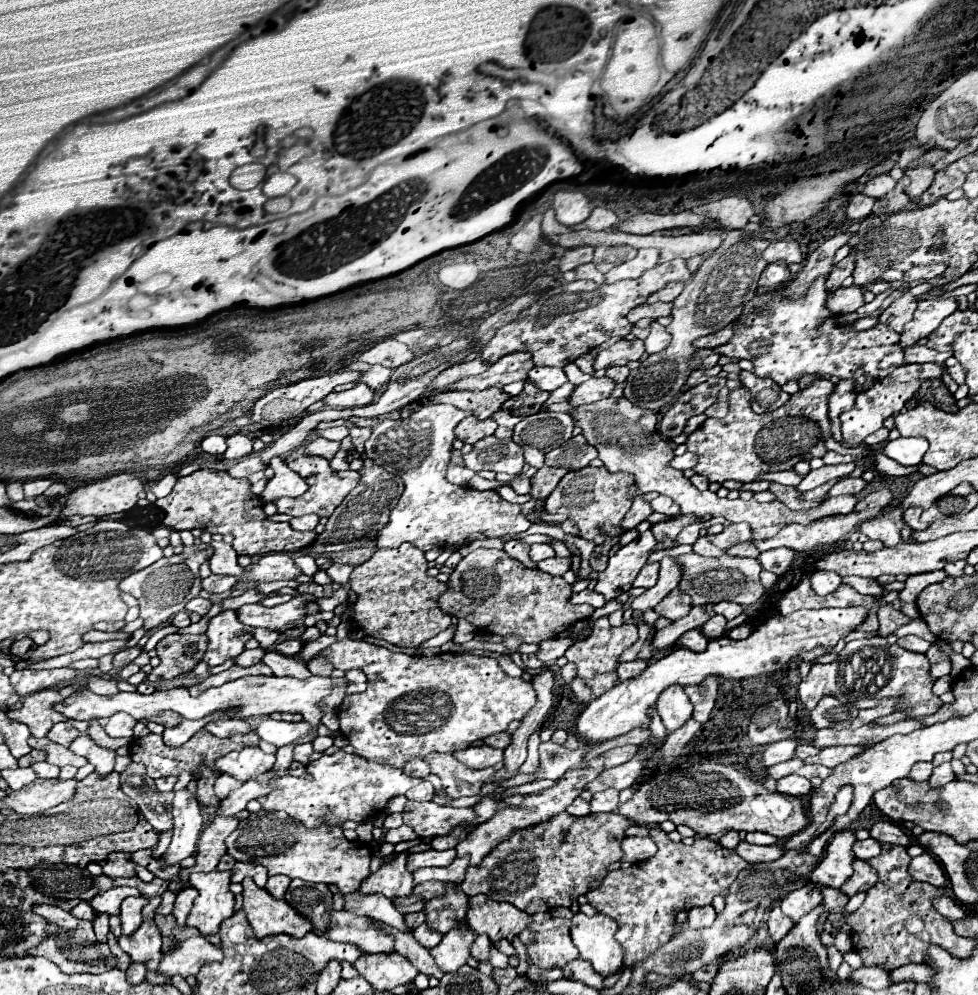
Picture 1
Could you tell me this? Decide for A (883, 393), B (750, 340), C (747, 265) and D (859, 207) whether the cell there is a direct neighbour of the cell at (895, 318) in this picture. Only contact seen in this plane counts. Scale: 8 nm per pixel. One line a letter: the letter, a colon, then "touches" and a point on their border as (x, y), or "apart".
A: apart
B: touches (888, 326)
C: apart
D: apart

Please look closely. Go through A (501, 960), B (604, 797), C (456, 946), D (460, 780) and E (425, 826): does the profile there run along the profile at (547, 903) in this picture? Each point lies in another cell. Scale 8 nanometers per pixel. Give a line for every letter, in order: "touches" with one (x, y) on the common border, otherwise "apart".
A: apart
B: touches (603, 812)
C: apart
D: apart
E: apart

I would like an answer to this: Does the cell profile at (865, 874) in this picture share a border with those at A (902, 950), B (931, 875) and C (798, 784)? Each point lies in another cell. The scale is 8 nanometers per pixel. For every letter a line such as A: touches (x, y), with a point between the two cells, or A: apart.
A: touches (877, 875)
B: apart
C: apart

